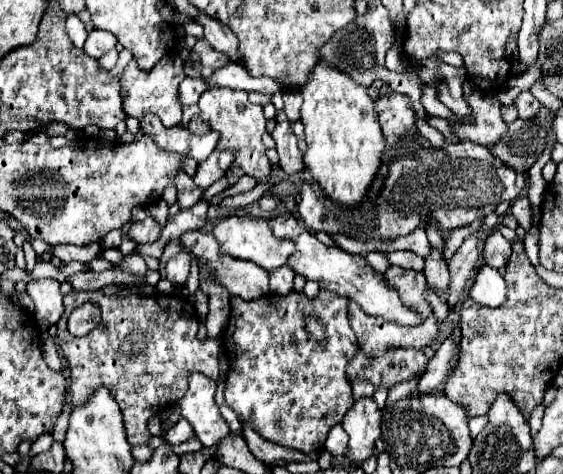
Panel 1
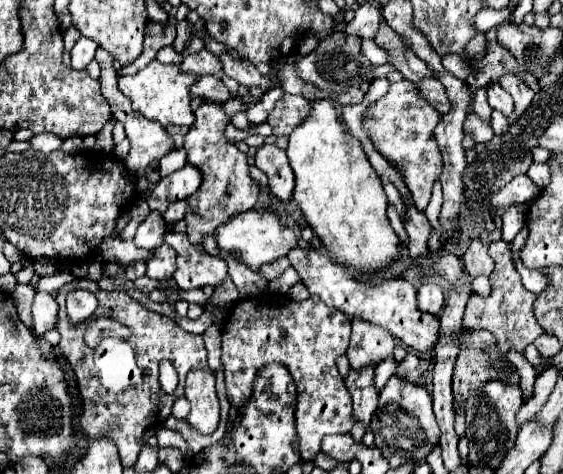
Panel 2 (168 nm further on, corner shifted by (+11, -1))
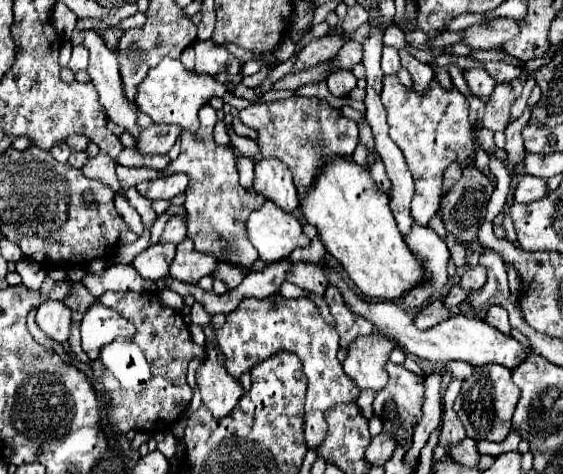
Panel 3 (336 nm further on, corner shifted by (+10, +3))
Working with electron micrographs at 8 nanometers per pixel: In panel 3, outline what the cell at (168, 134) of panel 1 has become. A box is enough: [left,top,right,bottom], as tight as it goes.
[82,30,142,138]

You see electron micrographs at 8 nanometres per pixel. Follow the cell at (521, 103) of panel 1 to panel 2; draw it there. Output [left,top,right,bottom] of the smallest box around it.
[487,82,513,116]

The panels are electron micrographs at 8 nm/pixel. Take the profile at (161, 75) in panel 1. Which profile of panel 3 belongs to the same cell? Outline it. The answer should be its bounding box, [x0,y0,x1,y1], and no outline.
[136,58,226,132]

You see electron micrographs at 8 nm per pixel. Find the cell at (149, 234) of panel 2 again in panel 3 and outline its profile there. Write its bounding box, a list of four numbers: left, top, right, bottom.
[160,216,186,244]

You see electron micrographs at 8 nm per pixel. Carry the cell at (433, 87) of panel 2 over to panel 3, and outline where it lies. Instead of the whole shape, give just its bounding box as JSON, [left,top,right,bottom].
[400,50,432,92]

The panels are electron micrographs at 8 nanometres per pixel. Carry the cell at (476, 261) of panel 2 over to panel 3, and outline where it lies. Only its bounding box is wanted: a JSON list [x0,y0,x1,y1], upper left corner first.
[460,264,486,290]

